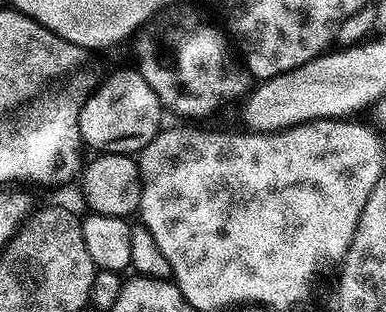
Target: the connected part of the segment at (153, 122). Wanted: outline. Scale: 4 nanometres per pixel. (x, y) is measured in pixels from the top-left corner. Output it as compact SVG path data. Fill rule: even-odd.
M132 67L129 68L121 68L118 72L111 73L106 80L104 77L93 93L89 95L87 102L83 102L83 110L79 114L79 134L82 145L86 149L94 148L92 150L94 153L114 152L124 156L140 154L157 137L158 132L162 131L161 100L155 94L155 90L151 90L151 86L147 86L143 74Z

